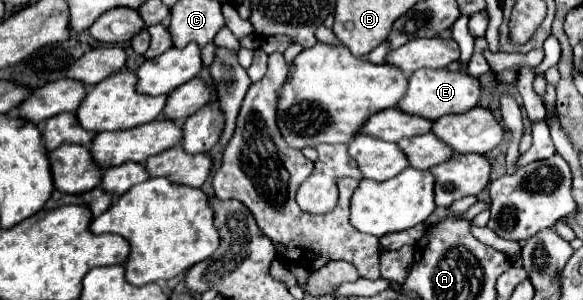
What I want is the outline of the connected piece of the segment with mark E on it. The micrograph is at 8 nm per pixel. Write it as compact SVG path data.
M448 68L444 70L418 70L410 76L408 80L408 90L398 102L398 110L412 114L412 116L422 116L426 120L438 120L440 116L446 114L460 114L476 106L480 98L480 84L478 78L472 78L470 74L462 72L450 72Z

